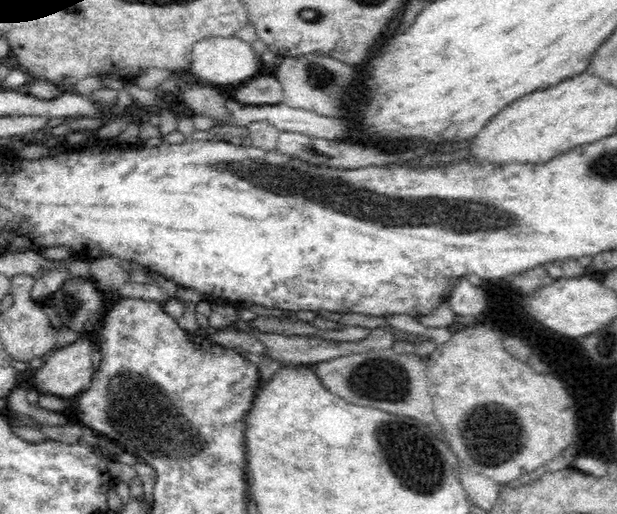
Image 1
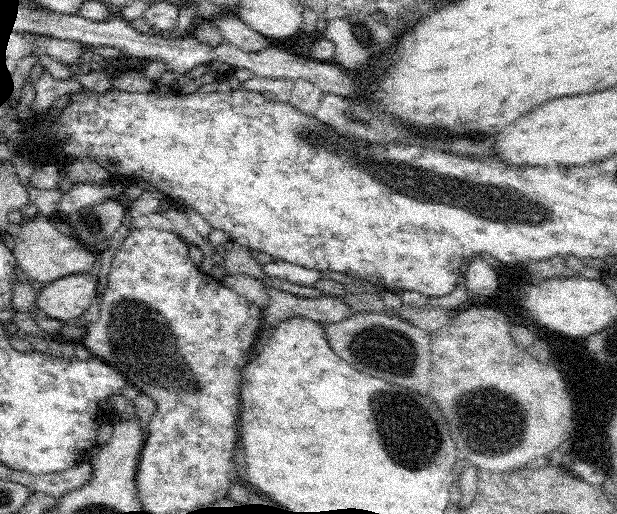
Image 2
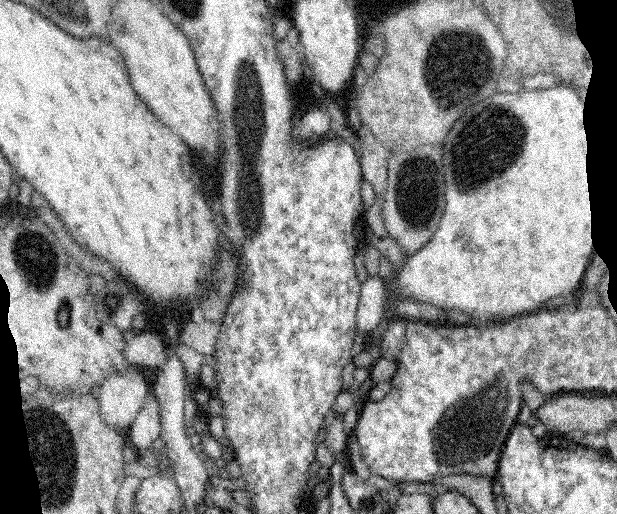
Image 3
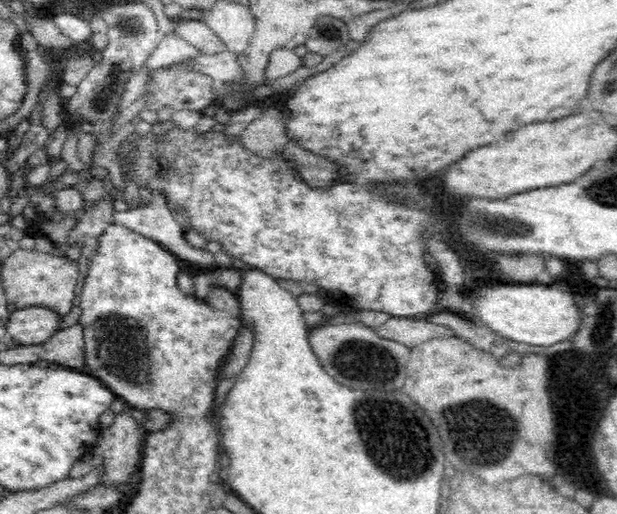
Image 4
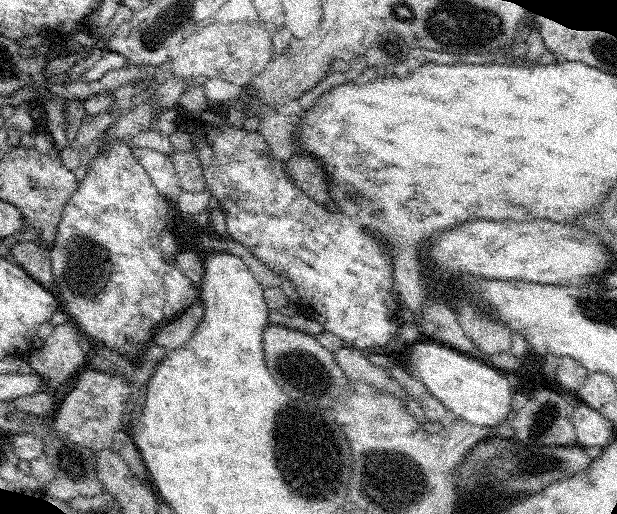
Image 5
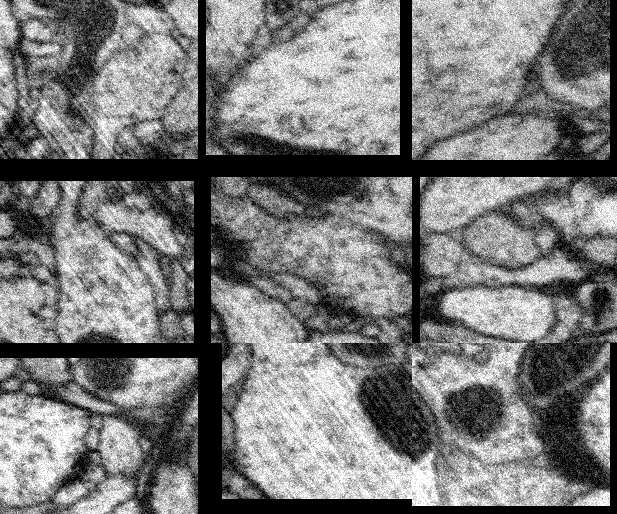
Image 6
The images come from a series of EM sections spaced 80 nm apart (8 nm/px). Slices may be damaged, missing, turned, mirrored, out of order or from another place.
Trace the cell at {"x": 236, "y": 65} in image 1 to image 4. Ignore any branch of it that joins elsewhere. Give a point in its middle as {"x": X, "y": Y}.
{"x": 235, "y": 24}

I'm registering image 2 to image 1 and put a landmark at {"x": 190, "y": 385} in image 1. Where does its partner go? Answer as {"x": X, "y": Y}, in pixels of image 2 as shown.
{"x": 194, "y": 331}

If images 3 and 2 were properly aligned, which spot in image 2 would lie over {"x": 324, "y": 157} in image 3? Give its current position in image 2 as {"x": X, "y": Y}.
{"x": 443, "y": 264}

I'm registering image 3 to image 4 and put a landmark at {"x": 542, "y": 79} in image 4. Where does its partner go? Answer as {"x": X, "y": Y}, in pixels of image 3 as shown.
{"x": 93, "y": 91}

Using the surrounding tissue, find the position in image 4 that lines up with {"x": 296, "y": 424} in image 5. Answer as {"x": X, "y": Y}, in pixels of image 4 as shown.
{"x": 376, "y": 406}

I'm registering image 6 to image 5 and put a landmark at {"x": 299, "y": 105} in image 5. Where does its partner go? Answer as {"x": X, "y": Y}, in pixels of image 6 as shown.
{"x": 225, "y": 105}

